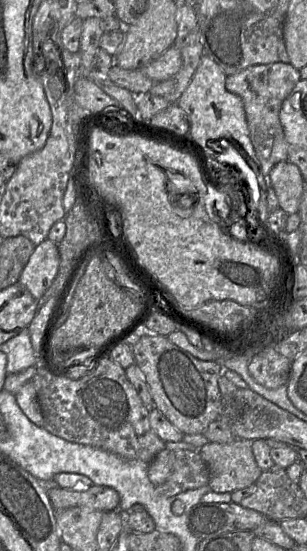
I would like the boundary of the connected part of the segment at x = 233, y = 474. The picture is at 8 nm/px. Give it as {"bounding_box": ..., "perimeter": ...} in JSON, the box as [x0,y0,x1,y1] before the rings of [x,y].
{"bounding_box":[200,439,263,493],"perimeter":[[[236,439],[232,443],[208,442],[200,448],[200,456],[209,470],[209,487],[217,493],[232,493],[247,488],[256,483],[263,470],[257,465],[254,458],[252,441]]]}

